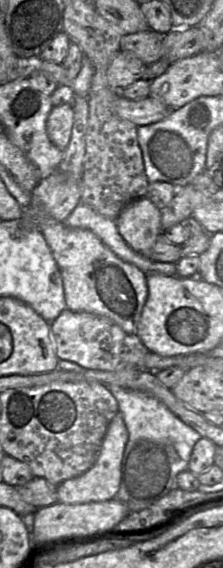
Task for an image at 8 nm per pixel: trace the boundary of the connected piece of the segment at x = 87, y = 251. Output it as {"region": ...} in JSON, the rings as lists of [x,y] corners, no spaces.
{"region":[[[47,222],[41,228],[60,270],[66,308],[105,317],[127,334],[137,334],[148,298],[147,275],[135,265],[121,260],[93,232],[72,228],[64,222]]]}

